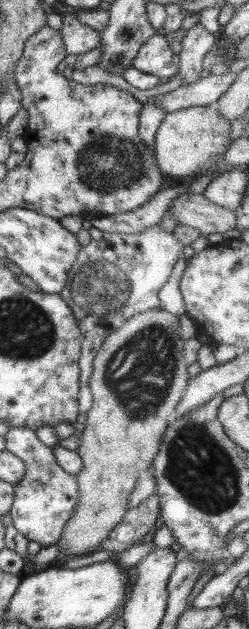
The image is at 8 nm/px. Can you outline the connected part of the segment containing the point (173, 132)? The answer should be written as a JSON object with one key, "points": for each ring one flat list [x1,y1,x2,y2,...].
{"points":[[217,103,168,113,154,138,155,160,161,173,188,182,209,173,231,146,231,124,220,114]]}

